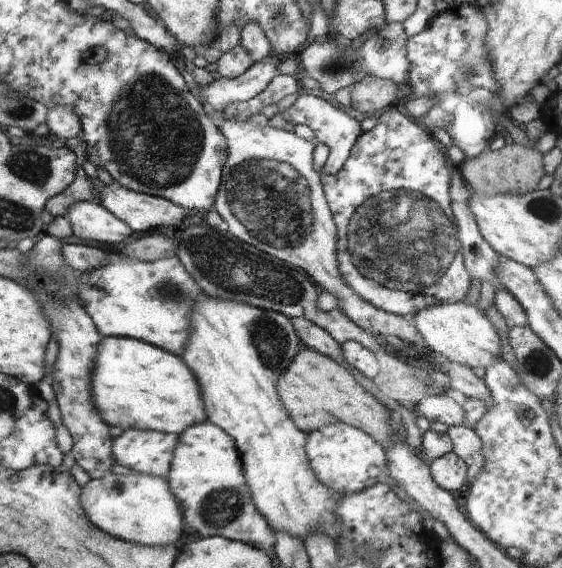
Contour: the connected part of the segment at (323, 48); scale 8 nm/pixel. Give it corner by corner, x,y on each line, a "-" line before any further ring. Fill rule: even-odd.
388,22
356,49
352,47
351,41
346,39
316,41
302,51
301,72
306,77
312,77
328,95
346,87
350,88
356,79
361,79
365,74
394,81
396,85
408,85
407,41
402,22

